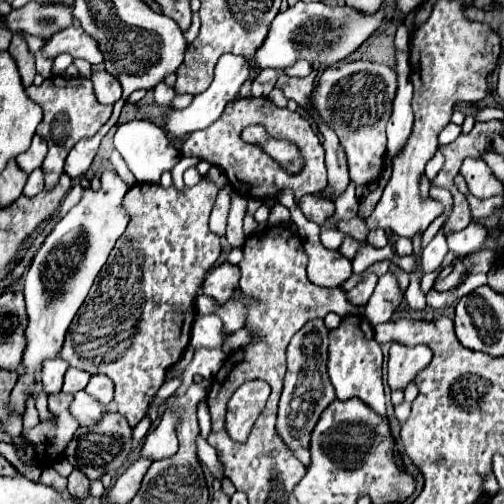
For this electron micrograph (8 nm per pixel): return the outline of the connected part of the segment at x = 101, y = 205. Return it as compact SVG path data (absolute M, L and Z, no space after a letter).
M103 170L99 190L91 190L87 178L81 178L79 184L83 186L83 198L63 216L63 220L57 222L55 230L45 238L25 274L23 294L27 302L29 326L23 364L27 366L27 372L19 376L19 382L11 392L11 410L19 414L25 412L27 394L35 390L35 376L41 372L43 360L59 356L71 320L87 298L89 288L107 262L107 256L113 250L117 238L129 224L129 214L123 210L123 198L127 190L131 190L131 184L123 182L115 170Z

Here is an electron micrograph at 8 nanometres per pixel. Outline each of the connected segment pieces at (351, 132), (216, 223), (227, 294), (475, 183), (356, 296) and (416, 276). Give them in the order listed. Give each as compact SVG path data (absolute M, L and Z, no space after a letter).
M337 62L327 66L311 98L315 112L333 126L345 148L349 176L355 184L379 180L385 162L385 124L391 116L391 102L397 90L395 70L373 62Z
M227 184L227 188L223 188L217 196L217 202L213 206L213 212L209 216L209 228L211 232L215 232L217 236L225 236L225 228L227 228L227 214L229 214L229 204L231 204L231 194L233 188Z
M225 262L207 274L207 278L201 286L201 294L209 296L217 304L223 304L223 302L227 302L227 298L231 298L233 288L237 288L239 276L241 276L239 266Z
M465 158L461 166L461 174L469 186L469 192L477 198L489 198L495 194L503 194L503 184L493 176L491 168L483 160Z
M365 274L359 284L347 292L347 302L355 302L355 306L365 306L367 300L373 294L373 288L377 284L377 276L375 274Z
M415 270L415 272L411 272L411 284L405 290L405 300L413 310L423 310L425 308L425 294L421 292L419 284L421 284L421 274Z

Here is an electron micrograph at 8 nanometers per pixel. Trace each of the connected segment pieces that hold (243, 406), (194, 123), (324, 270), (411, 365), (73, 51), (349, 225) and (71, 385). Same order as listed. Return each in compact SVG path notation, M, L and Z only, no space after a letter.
M249 380L241 384L227 402L225 430L229 438L233 438L235 442L245 442L265 402L267 402L267 382Z
M225 54L225 56L221 56L219 62L217 62L217 68L215 68L215 80L213 80L213 84L211 84L205 92L197 94L187 108L167 112L167 114L163 116L163 130L165 130L171 138L181 140L181 138L185 138L187 134L191 134L191 132L195 132L195 130L199 130L199 128L207 128L211 122L215 122L215 120L221 116L221 112L225 110L227 102L235 98L235 94L239 92L239 88L243 86L243 82L249 78L249 70L251 70L251 68L249 68L249 62L247 62L245 58L239 58L239 56L235 56L235 54Z
M283 190L277 196L277 202L283 204L291 212L291 220L299 228L299 236L303 238L305 252L309 256L309 278L313 284L323 288L337 288L351 276L351 260L347 260L341 252L333 252L321 246L319 242L319 226L315 222L309 222L303 212L299 210L291 190Z
M391 344L387 362L387 382L391 390L403 390L429 362L433 352L427 346L403 346Z
M75 22L71 24L67 30L61 30L57 34L53 34L51 42L47 42L43 54L49 58L59 56L61 52L69 52L73 58L85 58L91 64L101 64L103 62L103 54L99 50L99 44L95 42L95 38L91 38L87 32L83 32L83 28Z
M361 218L337 222L335 228L337 228L337 230L343 230L343 234L347 234L349 238L359 240L359 242L365 242L365 240L367 240L367 234L369 234L369 230L367 230L367 226L365 226L365 222L363 222Z
M69 368L69 370L67 370L67 374L65 374L63 392L71 392L71 394L75 394L75 392L83 390L83 388L87 386L89 378L91 378L91 376L89 376L87 372L83 372L83 370L77 370L77 368Z

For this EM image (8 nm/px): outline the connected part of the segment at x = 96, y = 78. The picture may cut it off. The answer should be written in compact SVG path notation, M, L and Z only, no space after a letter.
M105 70L93 72L91 74L91 82L93 82L93 90L95 90L95 98L101 104L115 104L121 98L121 86L119 80L113 74L107 74Z

